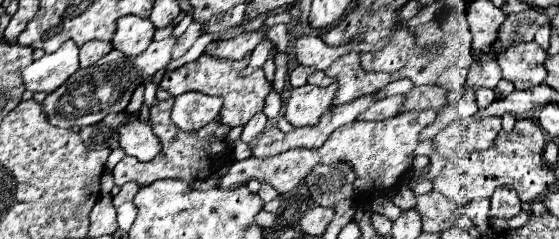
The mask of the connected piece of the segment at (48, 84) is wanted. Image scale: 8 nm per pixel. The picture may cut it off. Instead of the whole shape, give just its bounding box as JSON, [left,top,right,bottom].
[22,40,78,92]

